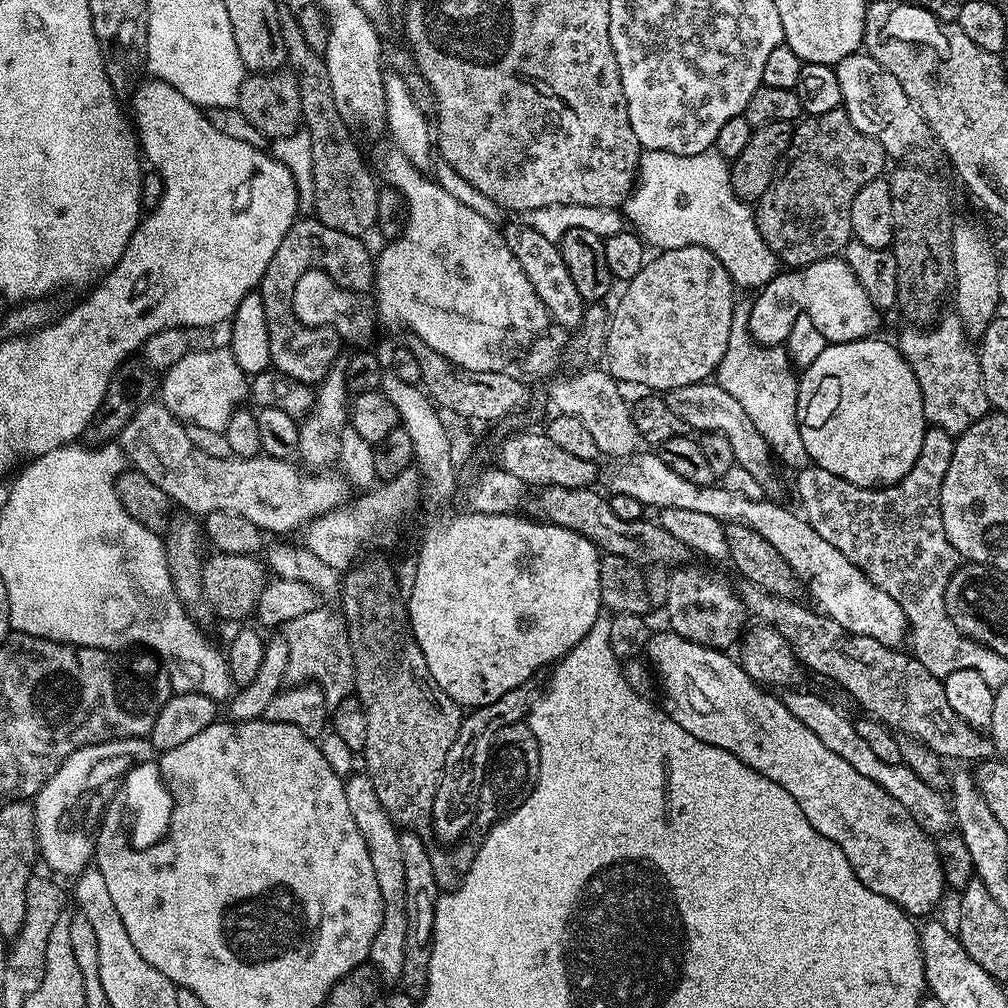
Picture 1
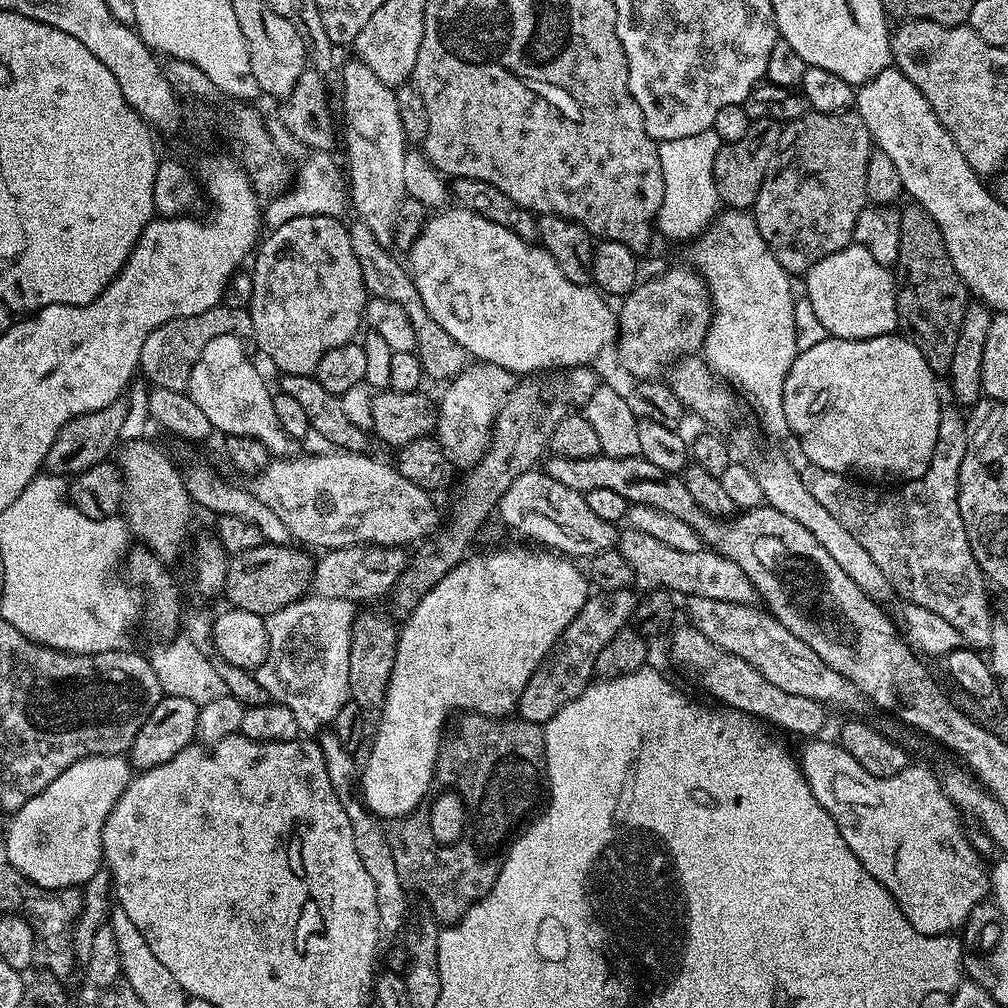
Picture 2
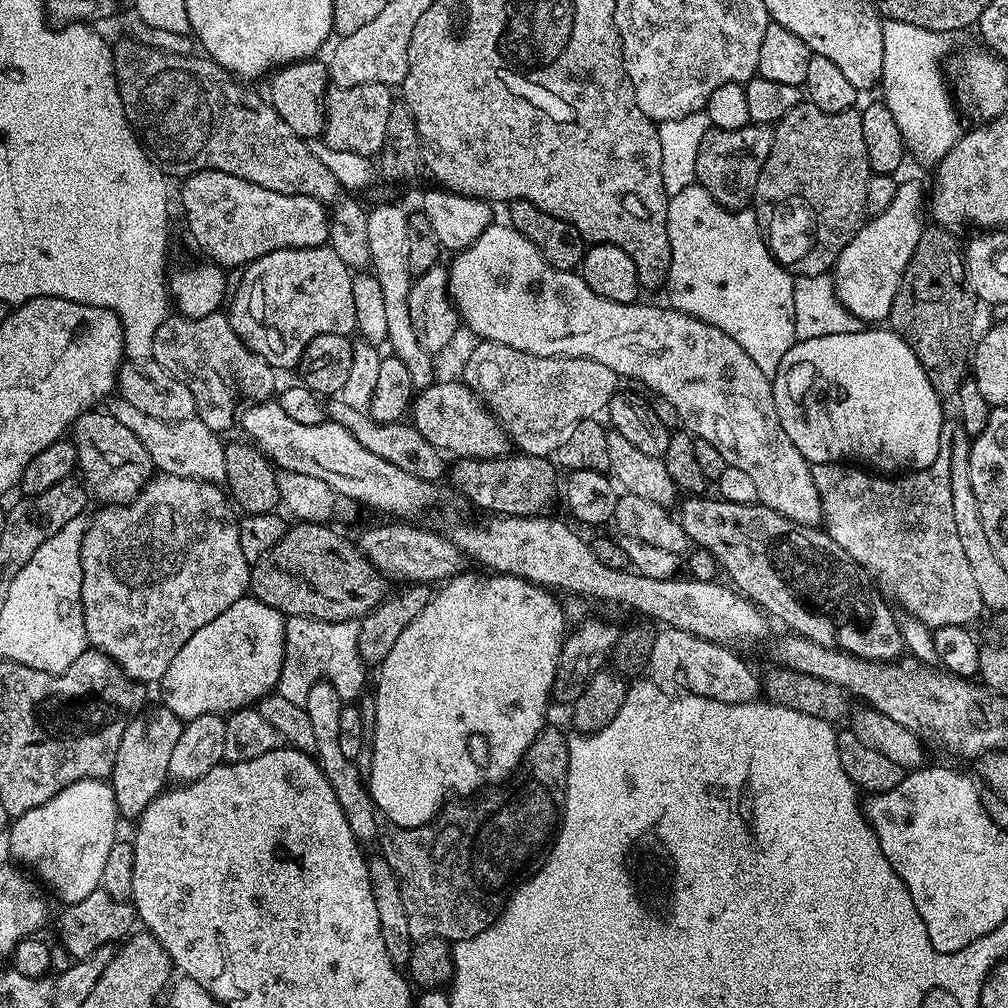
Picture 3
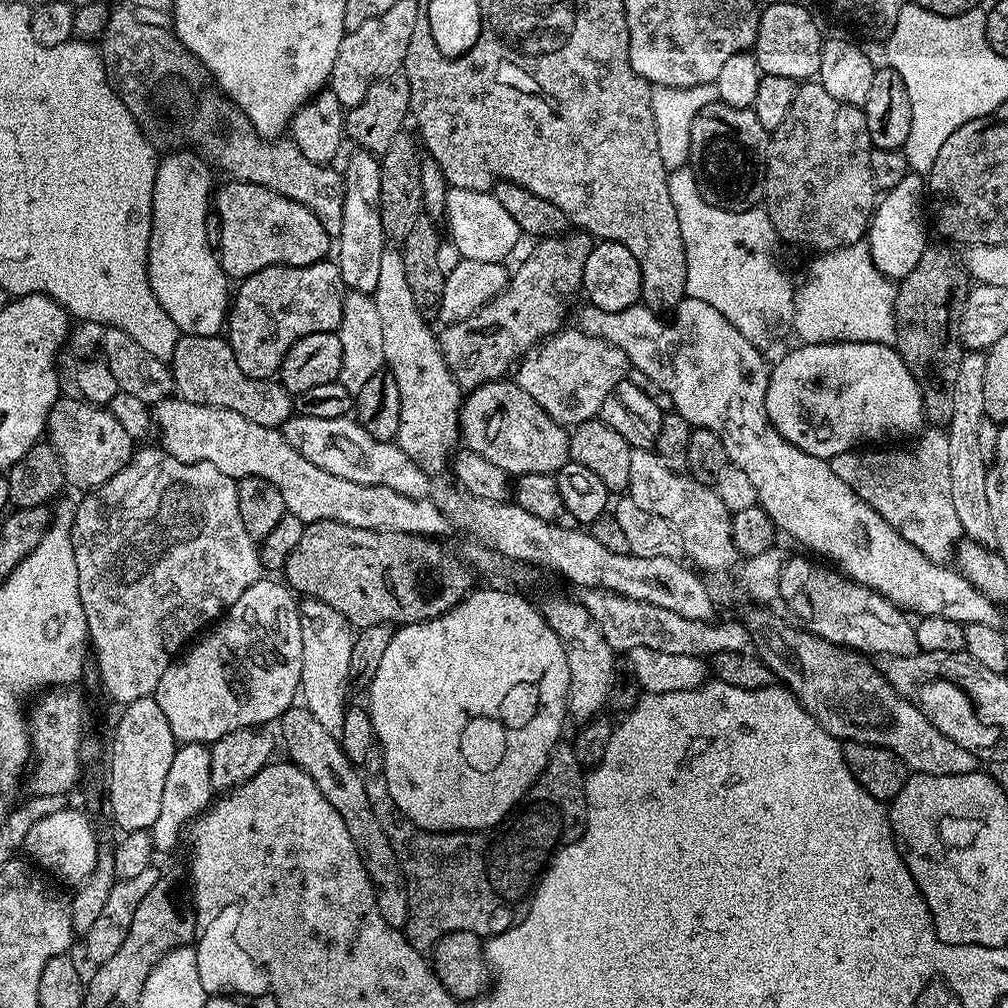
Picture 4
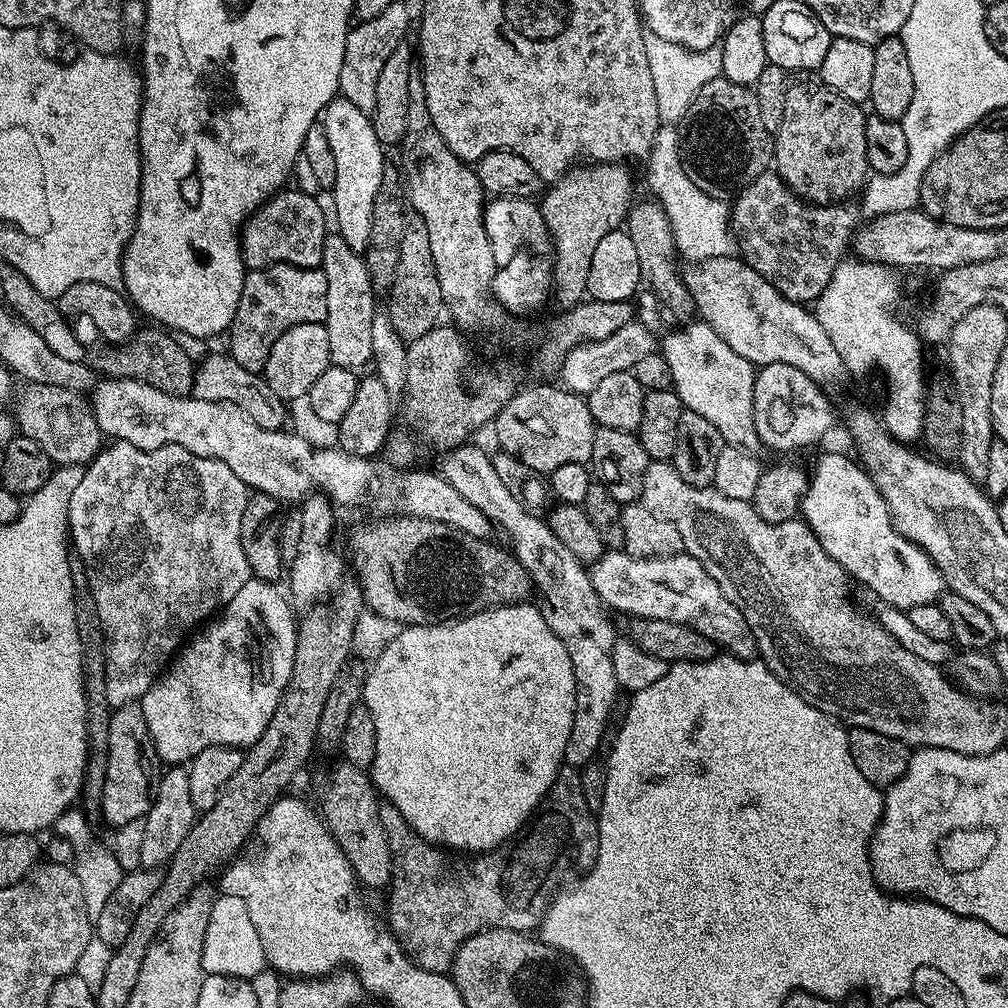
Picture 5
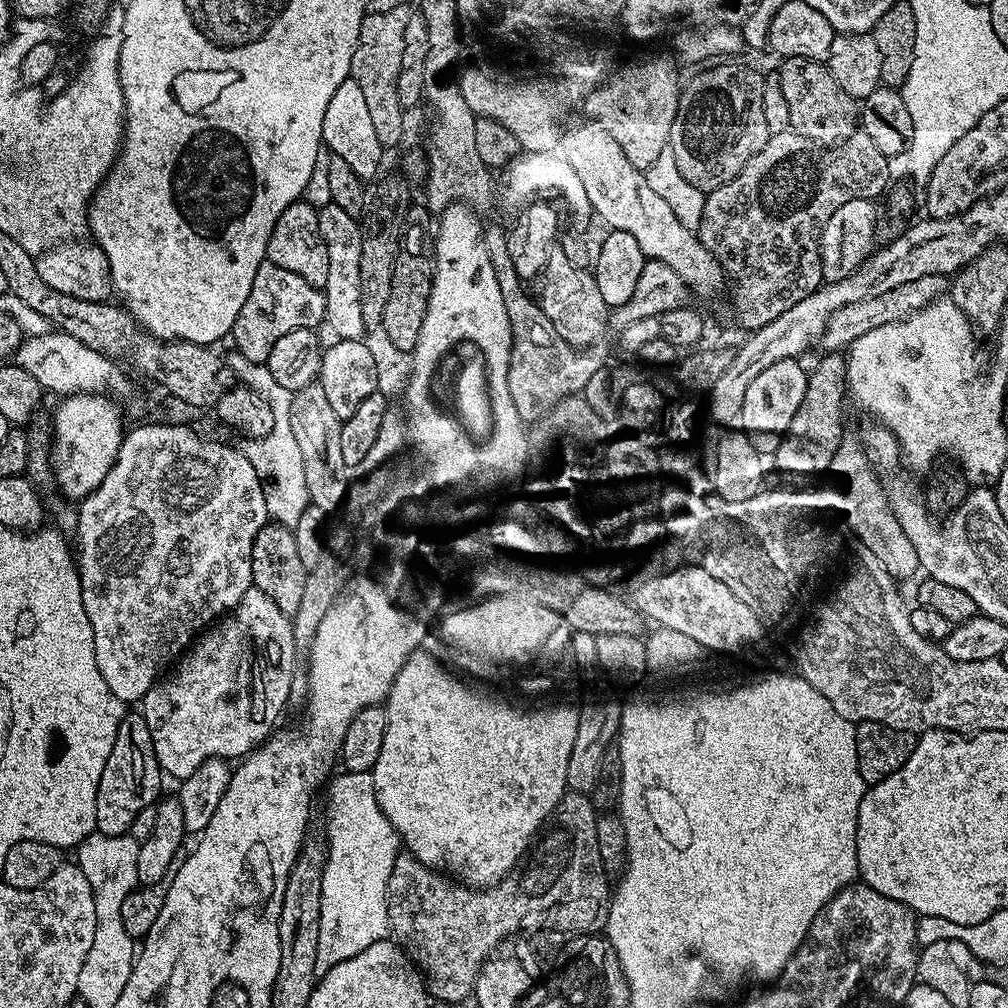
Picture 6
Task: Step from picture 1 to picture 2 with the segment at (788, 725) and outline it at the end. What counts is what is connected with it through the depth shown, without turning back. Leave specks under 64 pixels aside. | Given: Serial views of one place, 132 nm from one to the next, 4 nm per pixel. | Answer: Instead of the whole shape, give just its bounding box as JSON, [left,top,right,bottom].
[798,739,990,934]

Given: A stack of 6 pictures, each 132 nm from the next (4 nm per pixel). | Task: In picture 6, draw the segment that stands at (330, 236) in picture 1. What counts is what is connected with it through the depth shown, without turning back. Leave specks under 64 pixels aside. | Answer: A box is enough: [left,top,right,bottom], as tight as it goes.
[230,263,326,364]

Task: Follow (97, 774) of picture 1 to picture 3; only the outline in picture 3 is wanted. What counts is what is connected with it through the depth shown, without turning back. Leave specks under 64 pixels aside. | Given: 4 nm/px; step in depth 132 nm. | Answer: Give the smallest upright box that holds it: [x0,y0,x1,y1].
[10,780,118,905]

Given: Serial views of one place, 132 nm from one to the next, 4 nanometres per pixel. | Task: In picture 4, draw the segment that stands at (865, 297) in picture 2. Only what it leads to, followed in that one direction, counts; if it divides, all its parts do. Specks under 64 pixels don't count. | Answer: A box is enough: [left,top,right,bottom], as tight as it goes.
[866,172,928,280]

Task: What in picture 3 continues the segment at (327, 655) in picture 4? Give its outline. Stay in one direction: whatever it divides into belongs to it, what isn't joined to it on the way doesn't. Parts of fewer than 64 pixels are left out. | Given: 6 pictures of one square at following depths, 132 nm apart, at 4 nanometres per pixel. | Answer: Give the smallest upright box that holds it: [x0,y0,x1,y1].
[304,682,378,842]

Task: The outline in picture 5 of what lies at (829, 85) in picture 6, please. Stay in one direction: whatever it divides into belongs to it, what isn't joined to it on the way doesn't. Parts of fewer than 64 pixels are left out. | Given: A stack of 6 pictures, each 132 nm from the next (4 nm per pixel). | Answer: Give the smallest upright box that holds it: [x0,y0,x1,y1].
[774,74,870,206]

